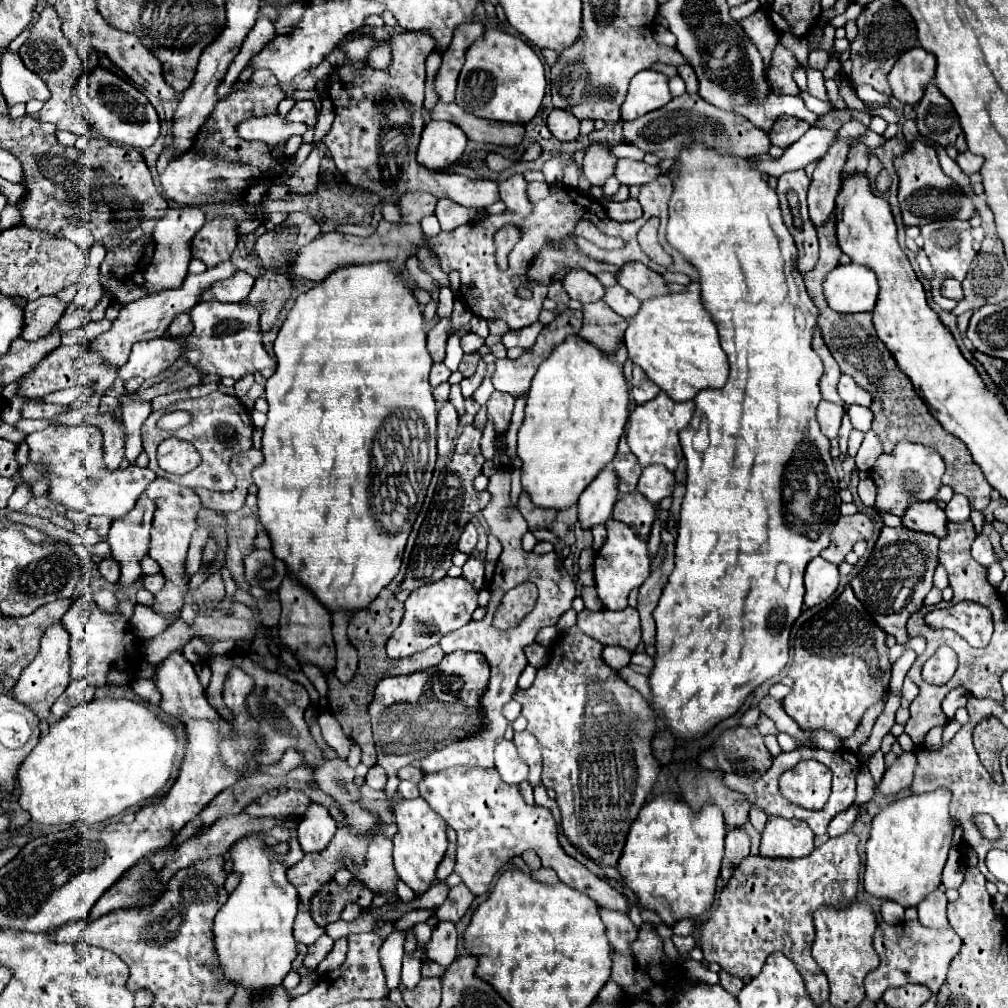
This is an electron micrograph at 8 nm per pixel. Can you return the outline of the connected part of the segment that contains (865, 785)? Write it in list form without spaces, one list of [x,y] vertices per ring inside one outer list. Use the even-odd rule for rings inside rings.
[[[862,768],[860,770],[860,776],[856,778],[856,804],[864,804],[868,802],[876,792],[876,784],[872,780],[872,776],[868,776],[868,770]]]

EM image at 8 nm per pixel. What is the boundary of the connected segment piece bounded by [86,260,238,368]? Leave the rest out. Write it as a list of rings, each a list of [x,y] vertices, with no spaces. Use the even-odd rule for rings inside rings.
[[[232,260],[224,262],[224,264],[218,264],[216,268],[208,268],[206,272],[202,274],[188,274],[184,278],[184,282],[178,286],[178,288],[172,288],[172,290],[160,290],[160,292],[152,292],[136,302],[130,302],[126,306],[122,306],[120,310],[120,316],[114,320],[112,328],[104,334],[100,334],[98,338],[94,338],[90,344],[86,344],[86,348],[92,348],[96,350],[102,360],[108,360],[108,364],[116,364],[118,368],[128,360],[128,354],[130,354],[130,348],[140,342],[140,340],[154,340],[154,338],[160,338],[168,324],[172,322],[172,318],[180,312],[190,312],[198,302],[200,302],[200,296],[202,292],[206,292],[214,282],[220,282],[220,280],[228,280],[232,278],[234,274],[238,272],[238,268],[234,266]]]

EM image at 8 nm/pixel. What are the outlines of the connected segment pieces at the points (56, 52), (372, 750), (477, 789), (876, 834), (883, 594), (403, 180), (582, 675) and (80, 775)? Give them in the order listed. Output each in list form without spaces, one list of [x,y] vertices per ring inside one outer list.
[[[46,6],[40,12],[40,16],[34,24],[32,36],[20,48],[20,56],[22,56],[24,64],[46,82],[46,86],[50,88],[50,94],[52,94],[50,100],[44,102],[44,108],[40,110],[38,120],[40,122],[52,122],[52,124],[56,124],[58,130],[68,130],[68,132],[74,132],[76,136],[88,134],[88,124],[84,124],[84,120],[72,108],[72,90],[74,90],[72,86],[78,80],[78,76],[82,76],[84,62],[76,54],[76,48],[64,36],[62,18],[58,16],[54,6]]]
[[[382,590],[378,594],[378,598],[362,610],[358,610],[352,620],[350,620],[350,626],[348,626],[348,638],[352,642],[352,646],[358,650],[360,654],[360,662],[358,662],[358,674],[354,674],[354,678],[350,682],[340,682],[334,674],[328,674],[326,680],[328,680],[328,702],[330,702],[330,710],[332,710],[332,716],[340,722],[342,730],[346,732],[346,736],[350,740],[354,740],[360,750],[362,750],[362,764],[372,768],[376,762],[378,762],[378,754],[376,754],[376,746],[374,746],[374,740],[372,740],[372,730],[370,730],[370,716],[366,712],[366,704],[372,700],[372,692],[376,688],[376,684],[392,670],[392,668],[406,668],[406,674],[410,672],[416,672],[416,670],[424,670],[424,668],[432,668],[436,666],[444,652],[440,652],[438,646],[432,646],[430,650],[426,652],[420,652],[420,654],[414,654],[410,658],[400,658],[400,660],[390,660],[386,656],[386,640],[388,636],[394,632],[394,628],[402,622],[402,614],[404,614],[404,606],[394,598],[392,592],[388,590]]]
[[[456,766],[456,768],[448,768],[448,770],[440,770],[440,772],[430,772],[430,774],[422,776],[422,780],[418,782],[418,790],[420,790],[420,796],[430,804],[430,808],[436,810],[440,816],[444,816],[446,824],[456,830],[458,852],[456,852],[454,872],[462,878],[462,882],[470,888],[470,892],[474,896],[482,896],[488,892],[488,886],[490,886],[494,874],[508,860],[512,860],[514,856],[520,856],[526,850],[534,850],[540,856],[544,868],[554,868],[560,882],[588,894],[592,900],[598,902],[600,908],[628,908],[628,912],[630,912],[630,904],[628,904],[626,896],[622,896],[618,890],[614,890],[608,882],[594,876],[586,866],[582,866],[580,862],[576,862],[574,858],[570,858],[562,850],[558,836],[556,836],[556,822],[554,822],[552,812],[544,806],[526,804],[522,792],[520,792],[520,786],[504,784],[500,780],[496,768],[462,768],[462,766]]]
[[[946,788],[912,794],[886,804],[874,816],[870,840],[866,844],[866,892],[884,900],[894,900],[906,908],[920,904],[924,896],[938,888],[954,836],[954,822],[948,812],[950,798],[952,792]]]
[[[884,526],[880,538],[868,558],[864,570],[852,578],[850,586],[856,598],[868,608],[876,624],[894,634],[896,640],[902,644],[906,640],[906,622],[912,614],[922,608],[924,596],[932,588],[932,576],[938,566],[938,538],[934,534],[912,532],[904,526],[888,528]]]
[[[404,32],[392,38],[394,54],[392,54],[392,68],[388,68],[388,72],[374,72],[368,66],[362,70],[354,70],[350,66],[334,68],[328,78],[328,86],[330,86],[330,100],[334,104],[336,120],[330,132],[322,138],[322,142],[330,148],[336,168],[350,184],[368,188],[376,192],[380,198],[392,196],[394,190],[398,190],[400,194],[408,190],[426,190],[434,194],[436,198],[450,198],[466,208],[486,210],[490,204],[500,200],[500,194],[494,182],[470,180],[460,174],[438,174],[416,162],[416,144],[420,142],[420,134],[424,128],[424,118],[422,118],[424,78],[426,78],[424,62],[426,62],[426,56],[432,52],[432,48],[434,48],[432,38],[426,32]]]
[[[576,626],[570,628],[552,644],[550,660],[538,670],[534,684],[528,690],[518,690],[514,700],[522,704],[522,716],[528,720],[526,730],[540,742],[544,760],[542,784],[556,792],[566,838],[600,868],[616,868],[630,824],[636,820],[640,808],[650,796],[660,764],[652,750],[656,730],[654,712],[638,690],[630,688],[616,670],[604,664],[600,656],[602,648],[604,646],[598,640],[584,636]]]
[[[100,698],[84,702],[68,716],[50,722],[50,732],[40,738],[38,746],[26,756],[18,772],[22,784],[20,806],[30,814],[34,822],[40,824],[96,824],[110,816],[120,814],[126,808],[146,802],[156,792],[160,792],[170,780],[174,758],[178,750],[176,726],[166,722],[148,710],[142,702],[126,698]]]

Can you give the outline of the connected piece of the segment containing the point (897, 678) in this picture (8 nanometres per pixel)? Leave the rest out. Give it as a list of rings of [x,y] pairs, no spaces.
[[[908,640],[902,644],[904,646],[904,652],[902,656],[892,664],[892,680],[890,680],[890,690],[892,692],[898,692],[902,688],[902,680],[904,676],[908,674],[908,668],[914,664],[916,660],[916,652],[908,646]]]

